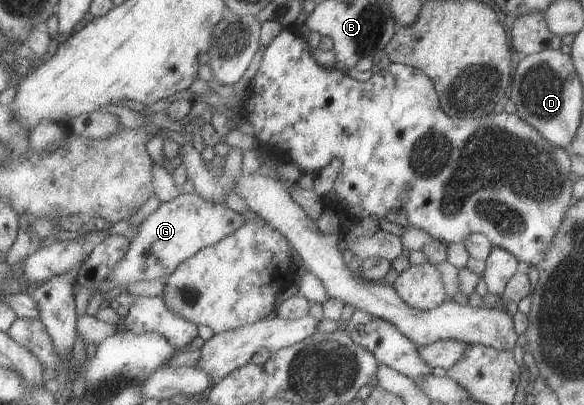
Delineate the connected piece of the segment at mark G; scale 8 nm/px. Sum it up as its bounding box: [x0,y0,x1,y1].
[88,192,246,317]

